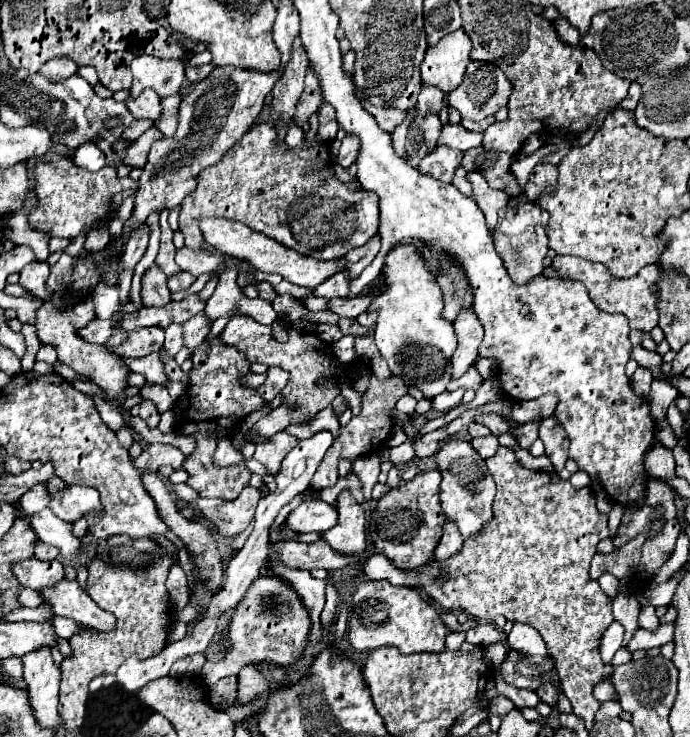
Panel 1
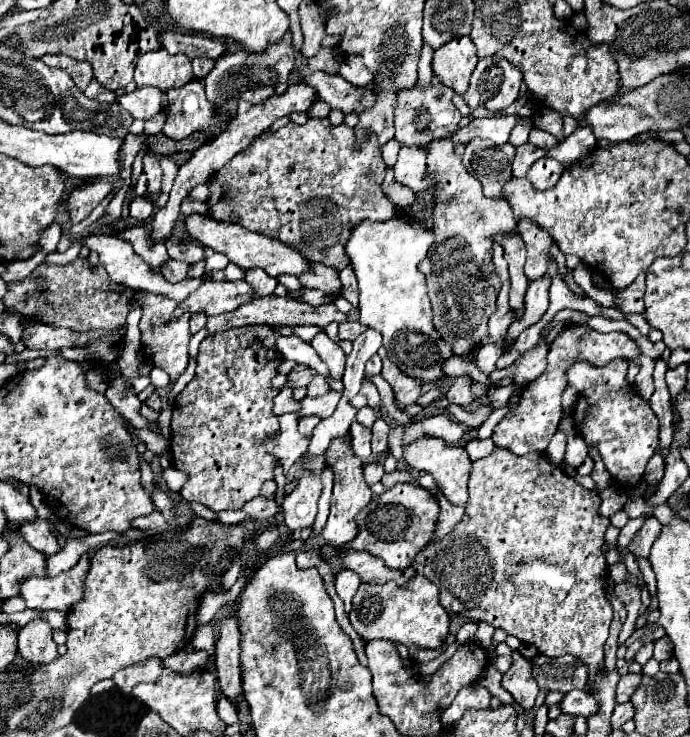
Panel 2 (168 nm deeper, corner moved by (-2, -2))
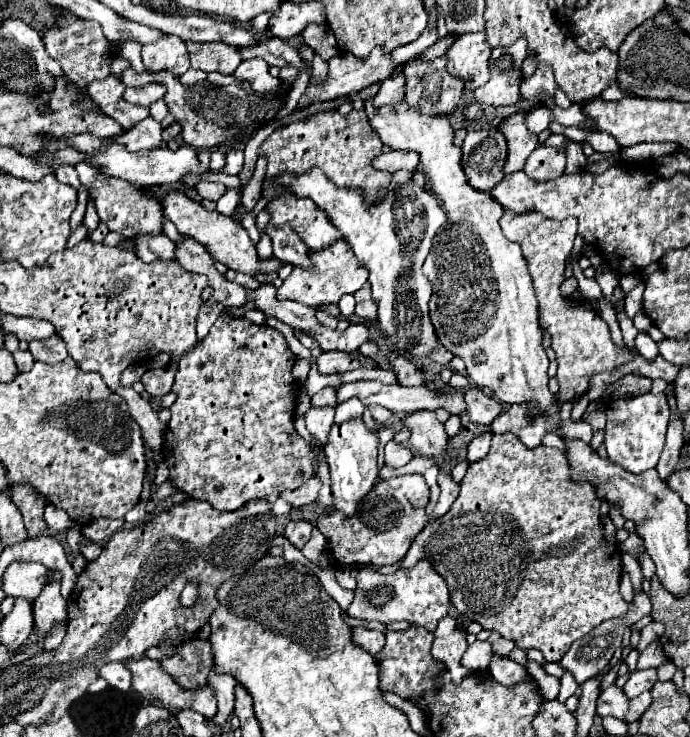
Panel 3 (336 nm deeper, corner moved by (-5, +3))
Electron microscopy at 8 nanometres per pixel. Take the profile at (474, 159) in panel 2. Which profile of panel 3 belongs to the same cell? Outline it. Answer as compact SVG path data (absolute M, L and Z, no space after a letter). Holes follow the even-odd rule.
M498 130L468 132L466 140L462 144L462 168L466 172L466 178L468 178L470 186L478 188L478 190L484 190L484 192L492 190L504 178L502 166L506 162L506 152L508 152L506 140Z

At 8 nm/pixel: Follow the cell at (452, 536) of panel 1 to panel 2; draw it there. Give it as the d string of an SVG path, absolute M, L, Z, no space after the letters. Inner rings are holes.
M433 491L433 493L437 495L439 507L441 507L439 523L437 523L437 529L435 529L435 539L439 539L439 537L445 537L447 533L451 533L459 525L459 521L463 519L465 509L463 507L457 507L457 505L451 505L439 491Z

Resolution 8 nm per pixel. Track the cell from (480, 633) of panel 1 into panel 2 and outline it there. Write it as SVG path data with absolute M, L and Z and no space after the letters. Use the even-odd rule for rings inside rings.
M517 649L511 653L511 657L513 657L513 663L511 663L509 671L503 675L501 685L503 685L503 689L507 689L513 695L513 699L525 711L529 711L535 703L539 687L537 687L535 679L531 677L531 663L525 657L521 657L521 653Z

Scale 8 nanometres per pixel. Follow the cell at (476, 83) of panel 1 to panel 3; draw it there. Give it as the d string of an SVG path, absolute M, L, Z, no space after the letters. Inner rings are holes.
M516 40L508 48L494 48L490 56L490 80L486 86L480 86L474 96L478 104L490 104L490 106L514 106L520 98L520 78L522 78L522 62L528 56L526 52L526 40Z

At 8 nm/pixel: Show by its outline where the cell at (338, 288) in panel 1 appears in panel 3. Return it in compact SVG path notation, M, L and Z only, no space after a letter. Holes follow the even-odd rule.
M268 224L264 232L270 236L274 246L274 256L278 256L278 260L288 262L292 266L300 266L300 268L310 268L308 248L300 240L300 236L292 232L288 224L286 228L274 228L274 224Z

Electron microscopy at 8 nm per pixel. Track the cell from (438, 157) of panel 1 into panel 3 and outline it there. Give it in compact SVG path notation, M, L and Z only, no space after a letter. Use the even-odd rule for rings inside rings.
M388 150L382 156L374 158L374 168L396 172L396 170L414 170L418 168L418 154L416 152L402 152L402 150Z

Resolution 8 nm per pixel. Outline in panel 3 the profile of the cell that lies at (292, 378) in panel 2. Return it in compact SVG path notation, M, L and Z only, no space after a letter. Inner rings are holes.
M324 352L318 358L318 372L320 374L342 374L348 370L360 368L360 362L344 352Z

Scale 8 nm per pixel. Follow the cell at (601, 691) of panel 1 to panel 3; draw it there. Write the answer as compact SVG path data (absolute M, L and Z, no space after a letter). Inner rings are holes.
M636 670L630 674L628 682L624 684L624 692L628 698L634 698L638 694L642 694L644 690L650 690L654 684L658 682L658 676L656 676L656 670Z

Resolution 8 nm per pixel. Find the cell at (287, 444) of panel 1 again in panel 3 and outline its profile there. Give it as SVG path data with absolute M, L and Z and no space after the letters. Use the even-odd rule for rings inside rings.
M332 386L322 388L320 392L316 392L312 396L312 406L318 406L318 408L322 408L322 406L336 406L338 402L336 402L334 392L336 392L336 388L332 388Z

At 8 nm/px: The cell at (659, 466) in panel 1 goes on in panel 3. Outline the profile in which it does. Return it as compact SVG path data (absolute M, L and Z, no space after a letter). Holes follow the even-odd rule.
M574 266L574 278L578 280L578 288L580 288L580 292L582 292L582 296L586 300L590 300L590 298L600 300L602 290L600 290L600 286L598 286L598 282L594 278L586 278L578 266Z

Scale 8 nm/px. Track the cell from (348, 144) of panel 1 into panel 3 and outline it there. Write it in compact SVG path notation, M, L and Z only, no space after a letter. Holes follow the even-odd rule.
M398 74L396 78L388 78L382 82L380 92L374 96L374 106L394 106L402 100L402 96L406 94L406 76Z

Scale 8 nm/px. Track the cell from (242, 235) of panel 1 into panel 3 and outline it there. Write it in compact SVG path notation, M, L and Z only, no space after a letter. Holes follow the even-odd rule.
M180 190L166 192L166 196L162 198L162 208L164 208L164 216L170 222L174 222L174 226L178 228L180 234L192 236L196 242L200 242L214 256L214 260L226 264L230 270L254 276L258 272L264 272L264 274L276 272L278 266L282 264L278 258L270 258L266 262L260 262L258 254L256 254L256 246L252 244L252 240L248 238L248 232L242 226L238 226L230 216L222 216L220 212L208 212L200 202L194 202L192 198L188 198Z

